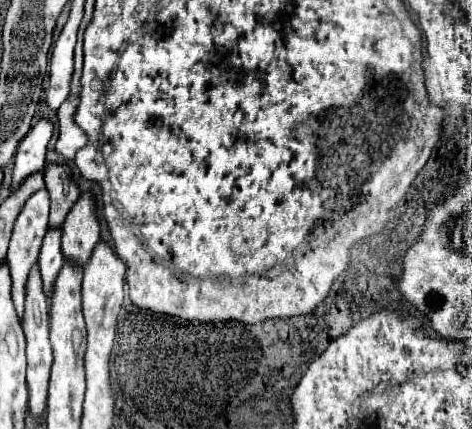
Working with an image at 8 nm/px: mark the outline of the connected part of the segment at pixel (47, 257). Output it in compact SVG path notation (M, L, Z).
M49 228L47 236L43 238L43 248L39 254L39 270L41 270L41 280L43 280L43 292L47 298L51 298L53 284L65 264L65 258L61 254L61 232L55 228Z

